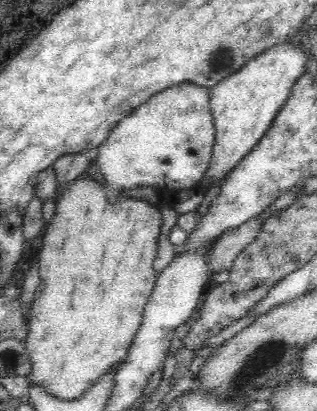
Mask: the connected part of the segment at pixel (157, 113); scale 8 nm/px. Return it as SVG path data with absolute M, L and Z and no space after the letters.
M183 82L179 86L169 86L150 96L145 103L139 104L129 116L125 116L113 129L110 129L109 135L99 144L97 165L105 179L101 189L102 193L105 193L109 207L115 207L110 203L115 203L127 189L153 185L161 191L175 193L185 187L195 187L203 179L203 173L207 173L215 139L216 131L210 111L208 88L198 86L193 82Z

